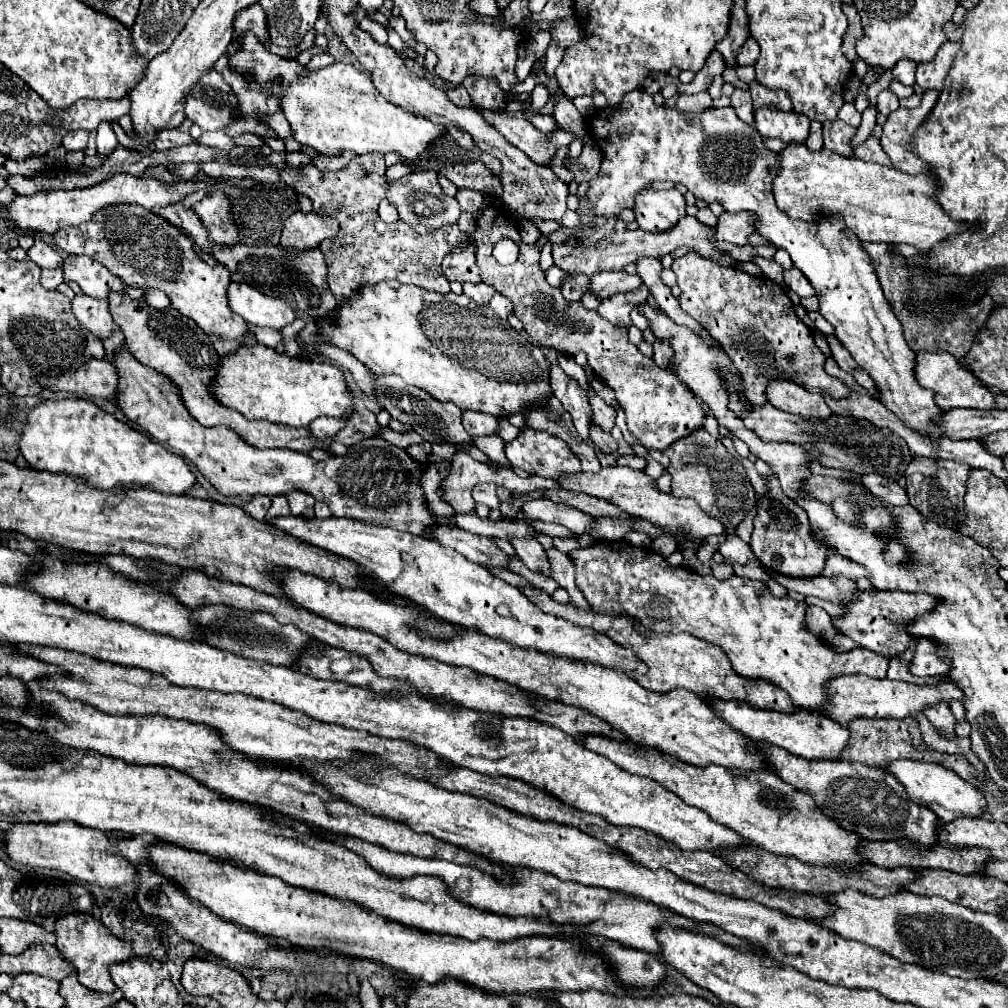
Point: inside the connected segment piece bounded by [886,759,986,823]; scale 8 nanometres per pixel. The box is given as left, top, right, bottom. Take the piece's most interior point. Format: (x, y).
(933, 786)

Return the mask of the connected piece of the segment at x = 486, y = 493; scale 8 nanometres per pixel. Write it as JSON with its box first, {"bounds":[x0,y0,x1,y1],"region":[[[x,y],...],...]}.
{"bounds":[472,483,502,521],"region":[[[494,483],[476,485],[476,487],[472,489],[472,497],[474,497],[476,503],[488,505],[488,507],[490,507],[490,515],[488,515],[490,521],[502,519],[502,513],[500,513],[500,499],[498,499],[496,485],[494,485]]]}

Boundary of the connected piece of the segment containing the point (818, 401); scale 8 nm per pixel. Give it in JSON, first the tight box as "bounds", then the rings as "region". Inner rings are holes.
{"bounds":[766,379,832,419],"region":[[[770,379],[766,385],[766,399],[776,409],[784,409],[788,413],[798,413],[808,417],[826,419],[832,411],[824,403],[824,397],[818,393],[810,393],[804,387],[788,381],[788,379]]]}

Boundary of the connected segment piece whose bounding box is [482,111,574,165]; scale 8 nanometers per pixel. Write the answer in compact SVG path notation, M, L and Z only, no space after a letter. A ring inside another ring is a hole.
M482 111L484 117L490 119L490 123L520 151L524 151L534 163L538 165L550 165L552 157L556 157L558 149L564 143L570 143L574 137L566 131L550 131L542 133L532 123L524 119L522 113L516 113L514 117L508 117L504 113L490 113Z

